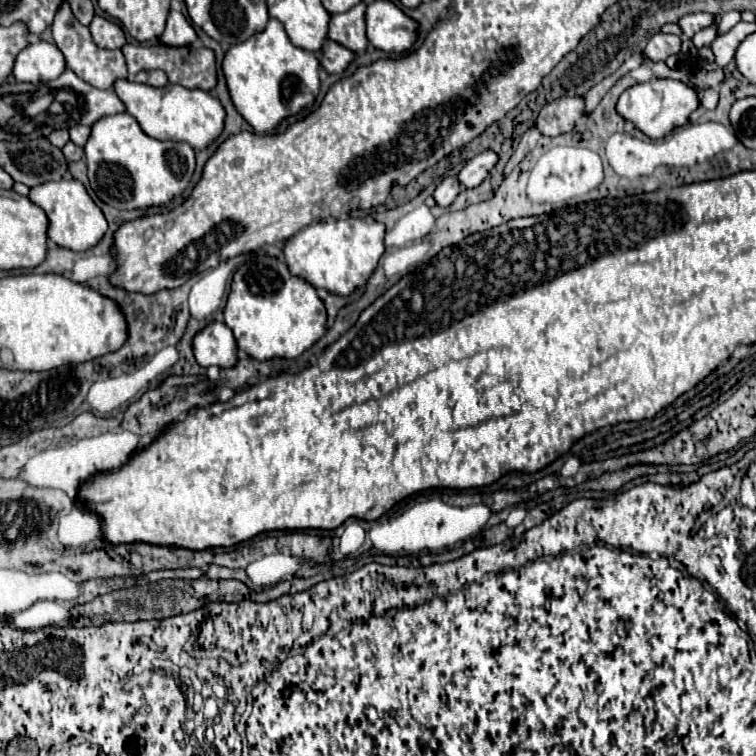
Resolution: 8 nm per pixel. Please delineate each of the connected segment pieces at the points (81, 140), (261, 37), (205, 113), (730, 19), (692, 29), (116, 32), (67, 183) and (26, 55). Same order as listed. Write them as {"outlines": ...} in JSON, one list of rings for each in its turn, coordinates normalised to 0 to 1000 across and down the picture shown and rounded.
{"outlines":[[[[97,165],[97,168],[91,171],[91,176],[94,176],[94,187],[97,187],[99,192],[112,194],[112,187],[118,184],[120,168],[115,168],[115,165]]],[[[356,25],[348,44],[335,46],[324,57],[308,60],[298,70],[295,97],[313,147],[340,176],[358,176],[380,155],[393,155],[401,144],[417,139],[425,118],[425,81],[417,70],[390,62],[377,36],[366,25]]],[[[152,107],[152,123],[168,139],[168,149],[176,152],[187,171],[210,187],[242,187],[255,197],[274,197],[292,179],[298,165],[298,144],[284,126],[276,126],[266,118],[247,118],[242,112],[218,112],[218,115],[197,115],[179,107]]],[[[964,15],[959,17],[954,25],[951,25],[951,33],[948,33],[948,46],[959,46],[967,36],[972,36],[975,30],[980,28],[980,20],[975,15]]],[[[917,17],[917,20],[901,22],[898,36],[903,38],[903,46],[914,52],[922,41],[943,33],[943,28],[948,28],[948,20],[940,20],[940,17]]],[[[123,22],[118,41],[120,41],[123,54],[139,65],[160,65],[168,57],[163,38],[136,22]]],[[[102,237],[65,239],[52,247],[44,247],[38,255],[38,263],[62,282],[62,287],[65,287],[62,311],[78,327],[89,327],[94,332],[115,332],[115,329],[126,327],[144,303],[136,279],[126,271],[120,258],[115,255],[112,245]]],[[[41,54],[36,65],[30,65],[17,89],[17,99],[22,107],[33,110],[54,110],[70,107],[86,94],[86,73],[75,65],[73,57],[62,54]]]]}

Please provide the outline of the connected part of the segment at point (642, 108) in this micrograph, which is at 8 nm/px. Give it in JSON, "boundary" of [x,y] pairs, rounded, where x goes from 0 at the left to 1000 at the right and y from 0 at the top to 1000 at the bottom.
{"boundary":[[[869,104],[866,110],[845,110],[829,118],[816,136],[816,147],[843,171],[848,171],[861,184],[877,184],[893,168],[901,168],[911,160],[911,152],[925,142],[922,120],[893,104]]]}

